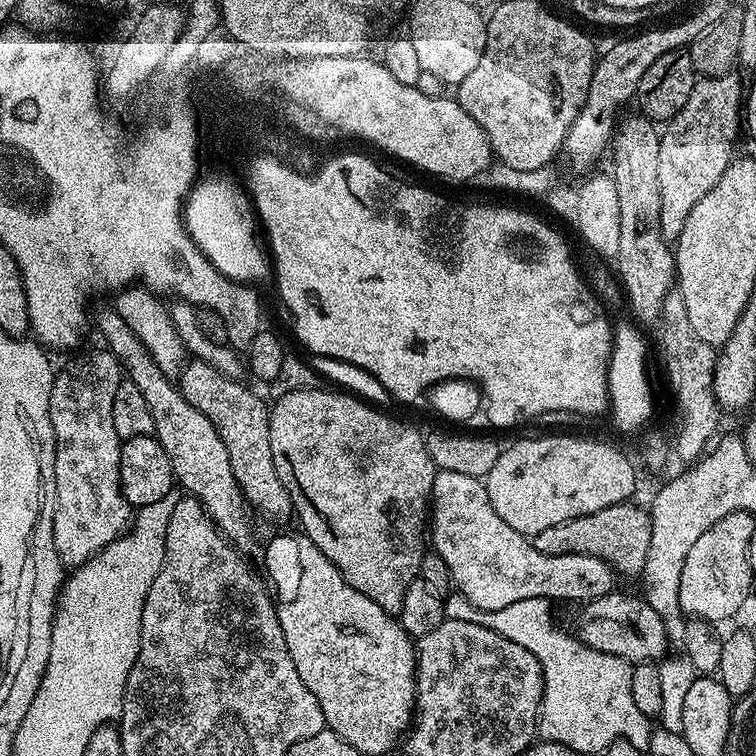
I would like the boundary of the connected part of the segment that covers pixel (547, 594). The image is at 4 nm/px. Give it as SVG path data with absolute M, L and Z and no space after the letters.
M437 471L430 501L430 544L442 562L446 562L455 591L474 602L478 610L502 610L523 600L573 600L576 606L583 606L590 600L602 599L617 587L617 573L612 565L602 562L602 558L590 554L542 554L529 537L518 534L514 526L506 526L506 522L498 518L498 510L494 510L490 502L487 483L470 474Z

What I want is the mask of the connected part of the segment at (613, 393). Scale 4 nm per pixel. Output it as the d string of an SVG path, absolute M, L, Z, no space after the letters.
M631 319L613 325L611 358L608 363L608 412L613 426L622 434L636 434L652 418L654 404L646 372L646 340L643 329Z

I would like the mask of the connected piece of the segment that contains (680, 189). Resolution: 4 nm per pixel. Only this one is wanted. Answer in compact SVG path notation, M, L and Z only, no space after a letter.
M736 74L727 76L706 76L697 79L694 90L690 90L690 98L686 98L686 106L678 110L674 119L667 121L660 132L658 146L658 183L662 194L662 234L664 239L675 242L682 234L682 226L686 226L686 218L690 218L690 210L714 190L718 178L727 170L734 159L732 147L736 144L736 135L742 132L742 109L746 104L746 88Z

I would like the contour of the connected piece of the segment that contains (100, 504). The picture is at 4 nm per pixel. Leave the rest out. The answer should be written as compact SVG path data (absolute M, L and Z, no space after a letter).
M101 348L96 352L92 352L86 356L80 357L76 362L67 366L66 370L60 371L55 375L52 382L51 396L50 396L50 418L51 426L54 430L56 457L54 458L54 486L56 487L56 505L52 511L54 518L54 550L58 550L58 558L61 565L65 569L71 570L79 568L80 565L85 564L90 557L98 554L110 542L114 542L125 532L129 531L130 525L134 519L133 505L129 504L128 499L122 494L122 486L120 485L120 446L121 439L117 430L114 427L114 397L118 392L118 386L124 383L124 371L121 364L118 362L115 355L109 352L106 348Z

